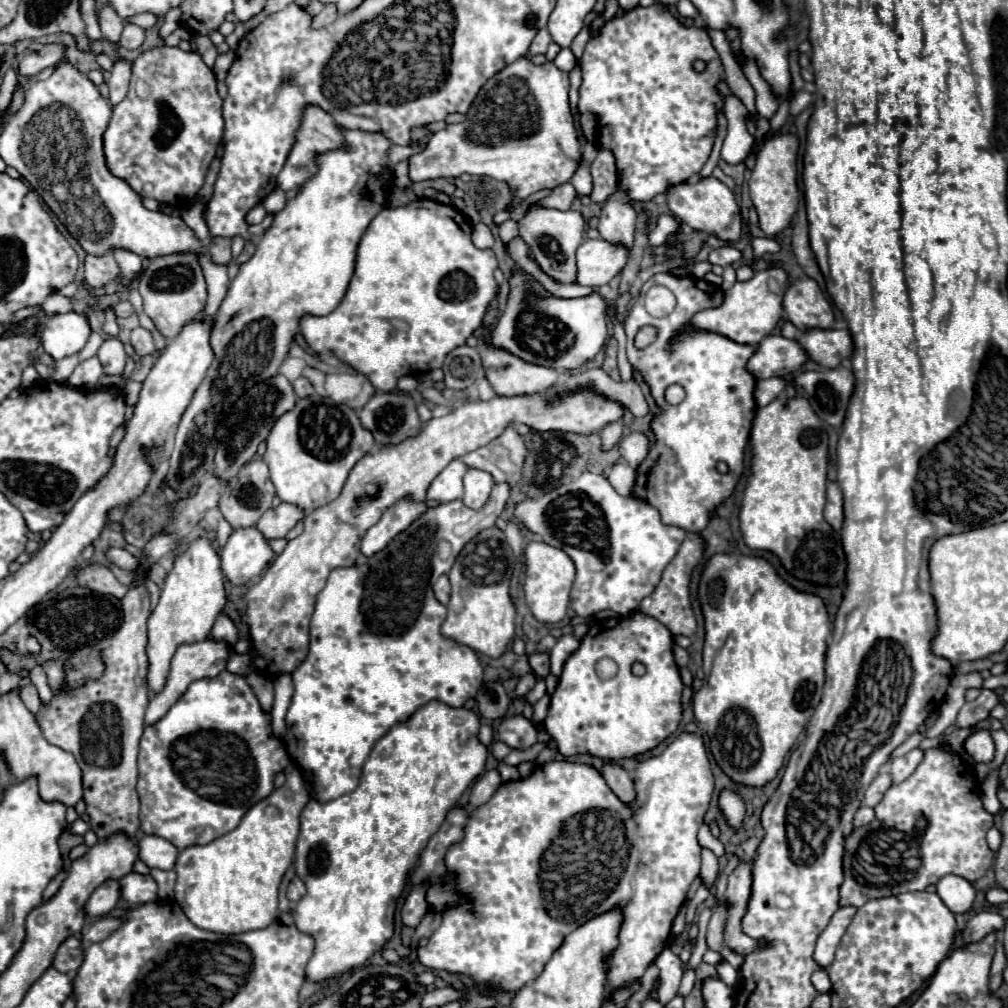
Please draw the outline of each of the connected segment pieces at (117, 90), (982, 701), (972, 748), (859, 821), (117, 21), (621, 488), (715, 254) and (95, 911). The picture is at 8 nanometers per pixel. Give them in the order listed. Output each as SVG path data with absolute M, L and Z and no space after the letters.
M117 60L113 70L111 70L111 80L109 84L109 102L117 106L125 96L129 88L129 78L131 78L131 62L129 60Z
M981 690L977 700L973 702L965 702L963 708L957 714L957 728L971 728L977 722L989 718L991 708L997 704L997 696L993 690Z
M981 730L981 732L975 732L973 736L969 736L965 740L965 748L967 748L967 754L973 758L973 762L993 762L995 758L995 744L993 744L993 738L987 730Z
M861 806L861 808L855 812L855 820L853 820L853 824L859 828L859 826L865 826L865 824L869 824L873 818L875 818L873 810L871 810L869 806Z
M105 6L105 8L99 12L99 24L101 24L103 38L105 38L107 42L111 42L113 46L117 46L117 44L119 44L121 30L123 30L123 20L117 16L117 12L115 12L111 6Z
M615 464L611 474L609 474L609 482L611 486L621 494L621 496L627 496L633 492L633 484L635 484L635 476L637 472L627 466L627 464Z
M733 246L715 248L709 252L709 258L707 258L709 264L719 264L719 266L729 266L729 264L735 264L739 260L741 260L741 252L735 250Z
M107 880L107 884L101 884L85 902L85 914L89 918L99 918L111 912L121 896L121 888L117 880Z

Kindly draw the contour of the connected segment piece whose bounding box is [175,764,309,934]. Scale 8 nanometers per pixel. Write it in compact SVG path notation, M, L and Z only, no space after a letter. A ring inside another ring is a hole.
M295 764L287 766L285 778L281 788L247 810L235 830L205 846L189 846L179 852L175 900L195 926L219 934L241 934L267 928L277 918L279 884L293 862L299 818L309 802ZM283 788L287 788L287 796Z

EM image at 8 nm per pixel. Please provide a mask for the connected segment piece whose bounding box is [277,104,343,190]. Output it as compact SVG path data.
M309 104L301 116L301 124L295 134L295 144L287 156L287 162L281 170L281 174L277 176L279 188L291 190L291 188L297 188L299 184L303 184L303 180L307 180L307 176L311 176L311 172L315 172L315 160L313 160L315 152L327 152L331 148L343 148L343 136L337 130L335 120L323 108Z

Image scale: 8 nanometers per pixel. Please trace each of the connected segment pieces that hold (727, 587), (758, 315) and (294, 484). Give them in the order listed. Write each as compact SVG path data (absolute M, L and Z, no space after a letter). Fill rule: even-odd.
M739 552L717 554L707 562L705 572L707 578L703 576L699 600L705 614L703 672L709 677L693 696L693 714L697 722L705 724L709 750L719 768L735 784L763 788L767 782L775 780L785 756L821 702L827 638L831 634L829 614L821 598L797 592L777 578L767 560L743 556Z
M769 268L755 272L755 276L747 282L735 282L729 290L723 290L723 302L717 308L705 308L691 316L687 328L707 330L721 334L739 344L755 346L763 336L771 334L771 330L781 320L783 312L783 292L787 288L787 274L781 268Z
M309 396L297 400L295 408L273 424L263 460L269 466L271 482L281 502L309 512L335 500L351 468L373 448L373 432L361 424L355 410L335 404L331 398Z

